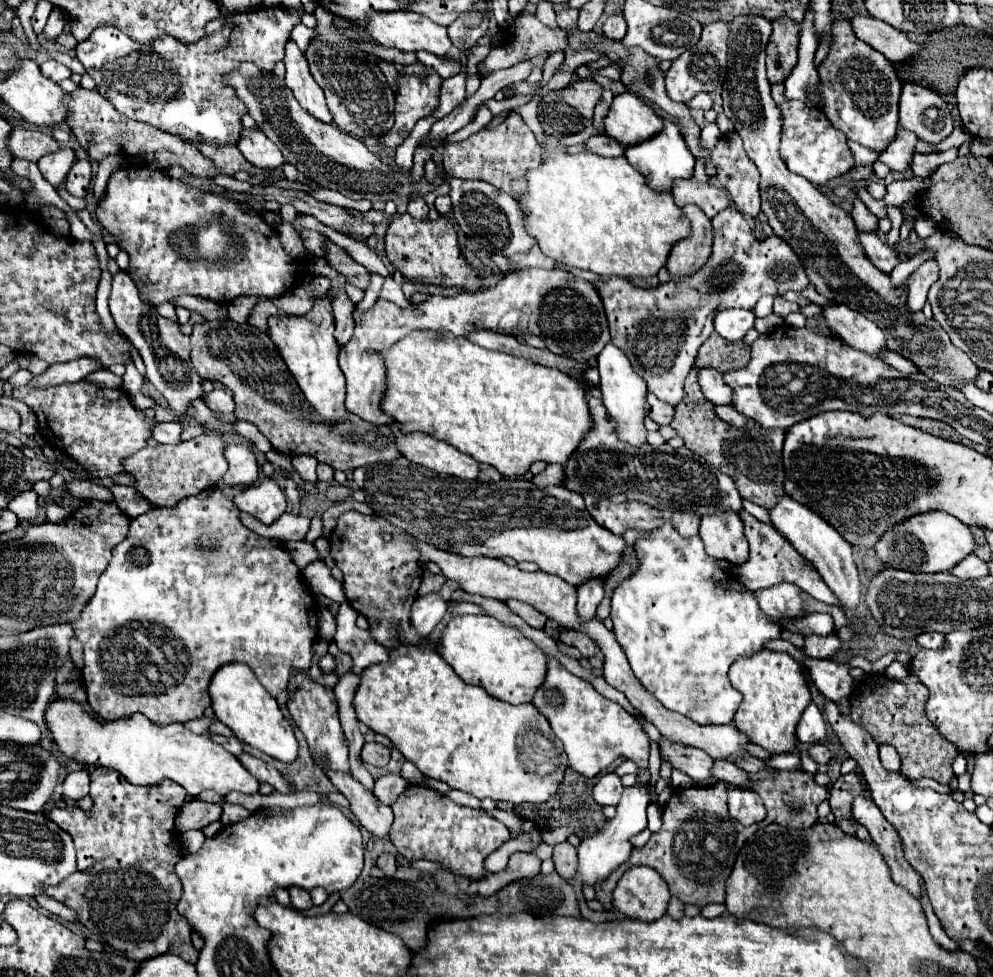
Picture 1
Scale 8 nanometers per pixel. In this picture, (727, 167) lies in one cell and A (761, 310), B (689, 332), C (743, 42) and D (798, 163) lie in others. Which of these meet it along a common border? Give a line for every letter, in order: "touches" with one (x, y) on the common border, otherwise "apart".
A: apart
B: touches (741, 212)
C: touches (754, 164)
D: apart

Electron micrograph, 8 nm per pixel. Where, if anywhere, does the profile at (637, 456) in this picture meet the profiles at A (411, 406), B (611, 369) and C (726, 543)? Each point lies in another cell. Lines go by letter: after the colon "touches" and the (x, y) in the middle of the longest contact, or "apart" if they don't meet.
A: touches (585, 432)
B: touches (613, 426)
C: touches (720, 509)

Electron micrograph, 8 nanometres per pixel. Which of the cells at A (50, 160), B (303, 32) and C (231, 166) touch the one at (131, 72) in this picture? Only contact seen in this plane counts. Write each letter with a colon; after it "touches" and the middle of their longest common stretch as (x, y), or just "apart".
A: apart
B: touches (292, 29)
C: touches (216, 145)

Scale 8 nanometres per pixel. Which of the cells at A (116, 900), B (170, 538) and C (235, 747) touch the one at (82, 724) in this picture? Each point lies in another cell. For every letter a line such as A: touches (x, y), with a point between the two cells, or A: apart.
A: touches (142, 784)
B: touches (146, 718)
C: touches (223, 747)

